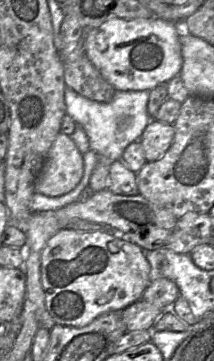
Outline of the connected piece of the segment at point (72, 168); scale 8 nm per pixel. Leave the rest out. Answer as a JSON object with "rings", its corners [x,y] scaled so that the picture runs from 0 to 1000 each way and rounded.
{"rings":[[[276,368],[164,499],[159,529],[285,543],[341,526],[393,476],[388,427],[322,374]]]}

